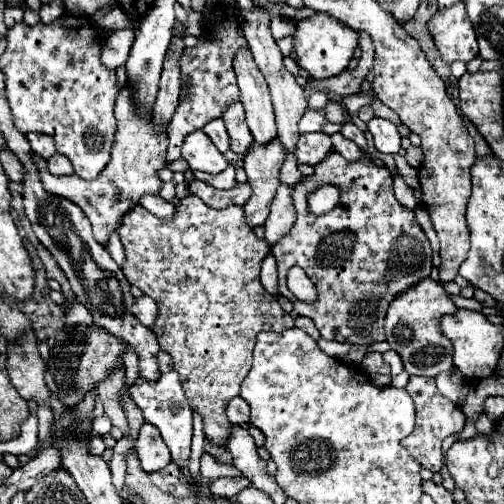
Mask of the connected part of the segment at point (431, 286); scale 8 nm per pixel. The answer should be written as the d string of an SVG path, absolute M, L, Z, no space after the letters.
M431 278L421 280L421 284L417 284L415 288L409 288L407 292L399 294L391 302L387 318L385 318L385 334L387 334L387 342L391 344L391 350L395 350L401 356L403 368L409 374L435 378L437 374L453 368L453 358L451 358L453 348L449 340L441 336L439 322L441 322L441 316L453 314L455 310L457 306L449 300L443 284Z

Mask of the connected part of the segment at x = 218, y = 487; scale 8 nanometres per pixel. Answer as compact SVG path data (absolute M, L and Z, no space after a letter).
M245 476L243 478L217 478L217 480L207 482L207 490L215 498L233 498L237 496L237 492L241 492L249 484L251 482Z

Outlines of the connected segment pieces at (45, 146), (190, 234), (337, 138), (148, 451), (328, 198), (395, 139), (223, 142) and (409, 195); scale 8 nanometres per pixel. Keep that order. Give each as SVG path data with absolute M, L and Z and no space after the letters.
M29 132L27 134L27 140L33 148L33 152L41 158L51 158L55 154L55 142L51 136L45 136L45 134L39 134L39 132Z
M187 194L179 202L171 220L161 220L141 206L131 208L123 216L119 234L125 248L125 264L121 266L125 278L129 284L141 288L143 294L157 302L159 314L151 326L151 332L155 334L159 348L171 354L185 390L185 398L189 400L189 406L203 418L205 438L215 446L227 446L231 422L225 414L225 408L229 400L239 394L241 382L249 374L257 334L263 330L283 332L293 328L293 318L259 282L259 268L263 258L271 252L271 246L267 240L255 236L253 228L249 228L245 222L245 212L241 206L215 210L193 194Z
M331 134L331 142L333 142L333 150L339 152L345 160L361 160L361 158L365 158L361 154L361 150L357 148L357 144L343 138L341 134Z
M147 422L141 426L141 432L139 432L139 438L135 444L135 452L137 452L141 468L145 472L163 470L171 462L167 444L161 440L161 434L157 432L157 428L153 428Z
M321 186L317 192L309 194L309 210L317 216L333 210L337 202L339 202L339 190L335 186Z
M373 118L367 124L371 136L373 136L373 144L381 154L397 154L401 148L401 136L397 132L397 126L389 120L383 118Z
M221 118L207 122L203 126L203 132L211 138L211 142L217 146L219 152L227 152L229 150L229 136L227 136L227 130L225 130L225 124L223 124Z
M395 176L393 180L395 180L395 198L401 200L401 204L405 204L405 208L415 210L417 208L417 200L415 200L413 190L403 182L401 176Z

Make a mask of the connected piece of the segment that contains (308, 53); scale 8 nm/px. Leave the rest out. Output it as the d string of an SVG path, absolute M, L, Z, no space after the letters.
M317 12L315 16L297 22L293 46L297 50L301 68L305 68L315 80L323 80L323 78L331 78L331 76L341 74L349 66L353 52L357 48L357 32L347 28L339 20L331 18L329 14Z

